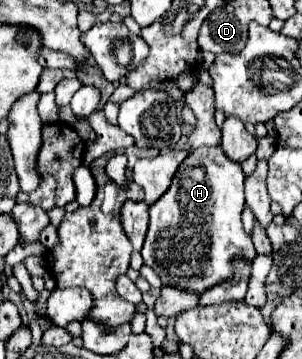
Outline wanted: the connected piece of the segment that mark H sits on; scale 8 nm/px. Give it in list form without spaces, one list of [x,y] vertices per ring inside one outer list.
[[[219,145],[199,147],[189,153],[187,159],[179,165],[179,171],[175,173],[167,193],[149,209],[151,221],[141,251],[145,265],[149,265],[161,277],[163,285],[179,287],[181,291],[195,291],[197,295],[201,295],[203,291],[223,283],[223,279],[231,279],[231,263],[235,263],[235,259],[247,259],[247,263],[255,261],[257,251],[241,223],[241,211],[245,207],[243,181],[245,173],[241,169],[241,163],[227,159]]]

